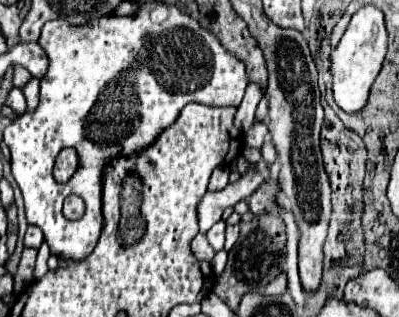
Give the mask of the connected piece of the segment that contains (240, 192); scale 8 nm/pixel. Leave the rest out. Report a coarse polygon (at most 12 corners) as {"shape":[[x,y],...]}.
{"shape":[[247,171],[221,191],[207,191],[199,203],[199,233],[263,183]]}

